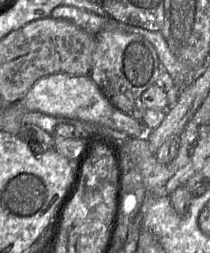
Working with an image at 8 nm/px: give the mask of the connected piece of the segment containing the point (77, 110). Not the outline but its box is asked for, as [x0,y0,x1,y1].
[17,73,148,137]

